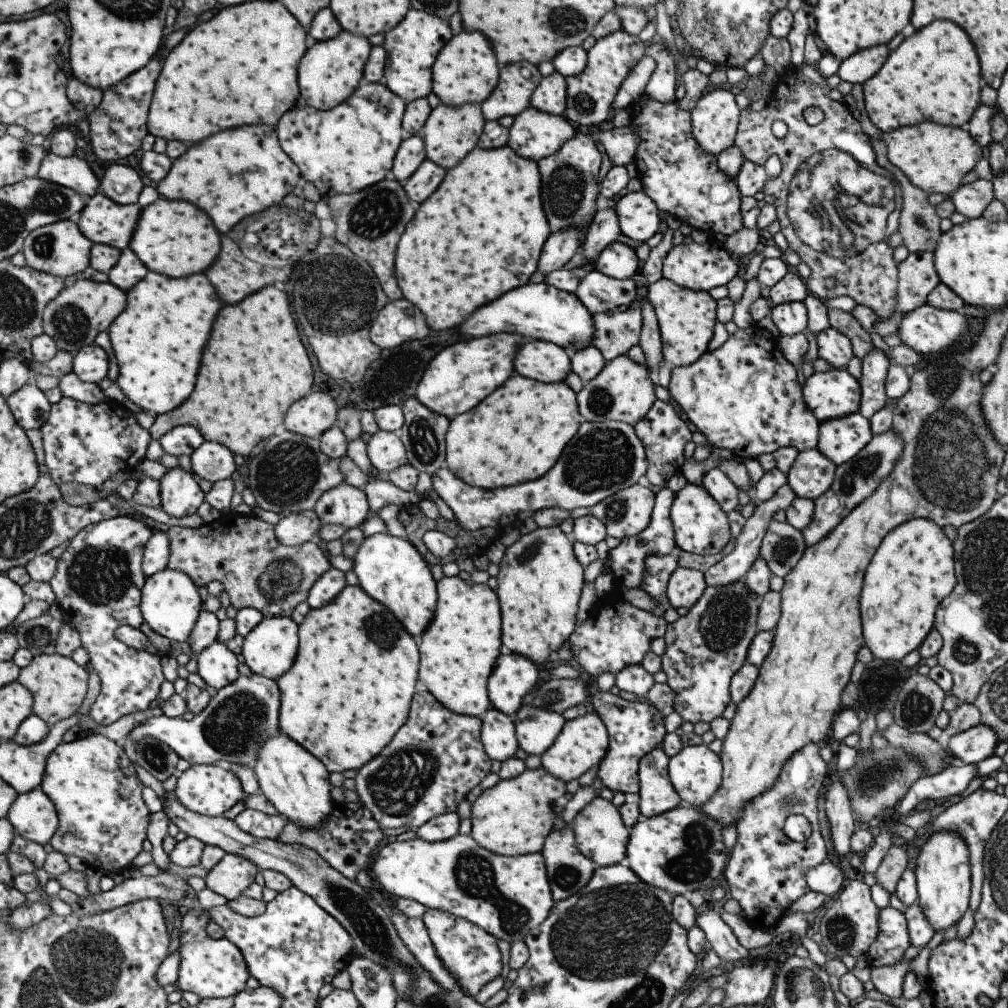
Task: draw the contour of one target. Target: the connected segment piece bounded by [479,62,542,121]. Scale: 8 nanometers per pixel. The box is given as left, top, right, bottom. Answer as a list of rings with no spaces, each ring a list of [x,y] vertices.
[[[513,63],[512,65],[500,66],[498,72],[498,81],[491,94],[479,105],[483,118],[485,121],[497,121],[501,116],[516,117],[522,110],[530,106],[530,96],[533,89],[536,88],[538,82],[542,78],[537,71],[537,68],[532,69],[532,76],[530,78],[523,78],[521,76],[520,68],[524,63]]]

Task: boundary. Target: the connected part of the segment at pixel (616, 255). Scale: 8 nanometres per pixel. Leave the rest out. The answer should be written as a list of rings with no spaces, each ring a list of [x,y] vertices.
[[[613,241],[596,256],[592,268],[614,279],[629,279],[637,271],[637,256],[634,249]]]

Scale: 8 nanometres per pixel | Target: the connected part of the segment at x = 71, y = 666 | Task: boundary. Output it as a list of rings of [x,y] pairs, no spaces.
[[[61,653],[42,654],[21,669],[18,681],[32,690],[35,696],[34,714],[40,716],[52,729],[58,722],[72,717],[84,705],[90,687],[90,672],[71,657]]]

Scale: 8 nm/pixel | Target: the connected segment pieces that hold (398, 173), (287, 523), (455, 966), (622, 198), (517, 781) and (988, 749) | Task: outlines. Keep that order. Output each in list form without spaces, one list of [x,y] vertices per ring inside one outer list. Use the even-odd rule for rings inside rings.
[[[420,135],[403,137],[392,160],[389,177],[397,182],[407,180],[426,158],[424,142]]]
[[[312,511],[308,513],[291,513],[279,518],[278,522],[274,525],[274,535],[281,544],[288,547],[296,547],[307,541],[316,542],[317,536],[315,534],[318,532],[319,526],[321,526],[321,522],[315,518],[315,514]]]
[[[425,909],[420,916],[433,950],[441,964],[452,974],[463,994],[471,998],[501,972],[501,954],[495,945],[495,937],[482,928],[439,909]]]
[[[642,190],[620,194],[613,208],[623,236],[635,242],[645,242],[659,231],[661,214]]]
[[[543,767],[525,769],[515,778],[499,779],[499,781],[488,789],[483,789],[479,796],[470,806],[471,831],[469,836],[484,849],[496,855],[514,857],[527,853],[540,852],[545,837],[556,826],[555,820],[558,817],[559,805],[563,802],[565,783],[552,774],[549,774]]]
[[[979,722],[973,728],[953,735],[946,750],[959,760],[959,764],[975,765],[992,756],[998,743],[997,733]]]

